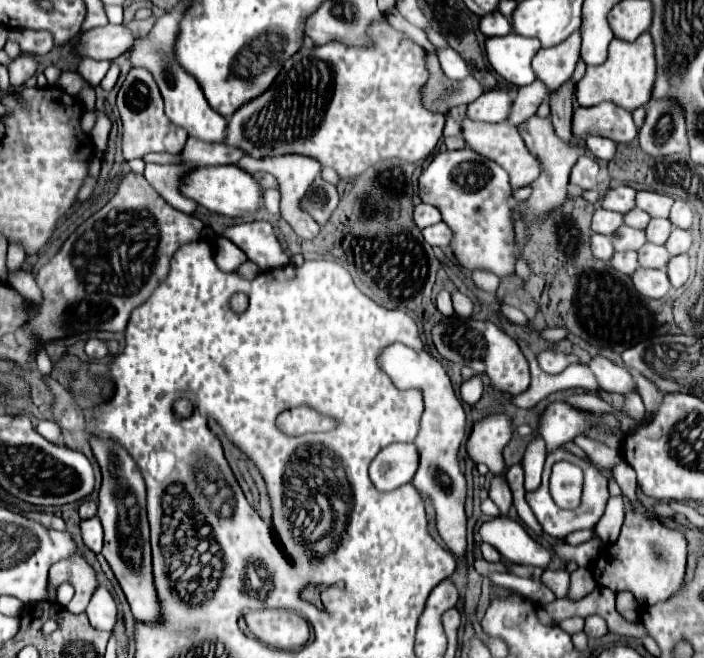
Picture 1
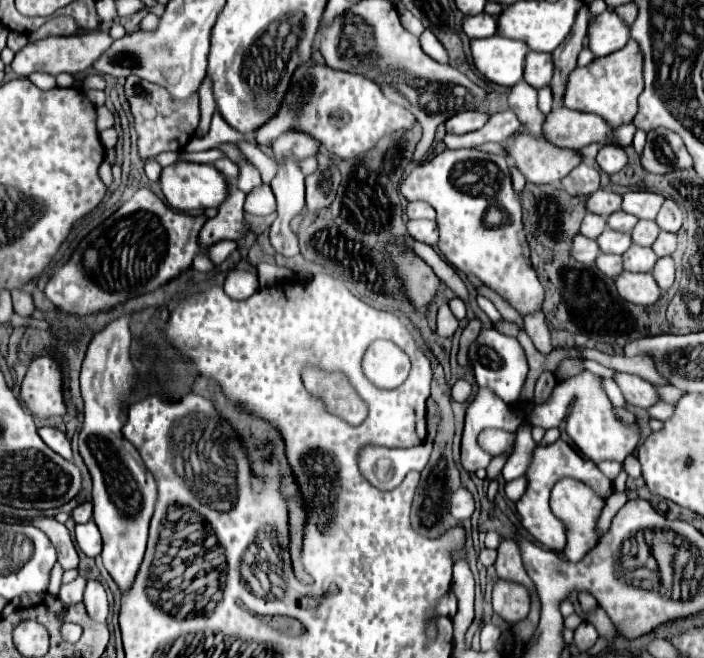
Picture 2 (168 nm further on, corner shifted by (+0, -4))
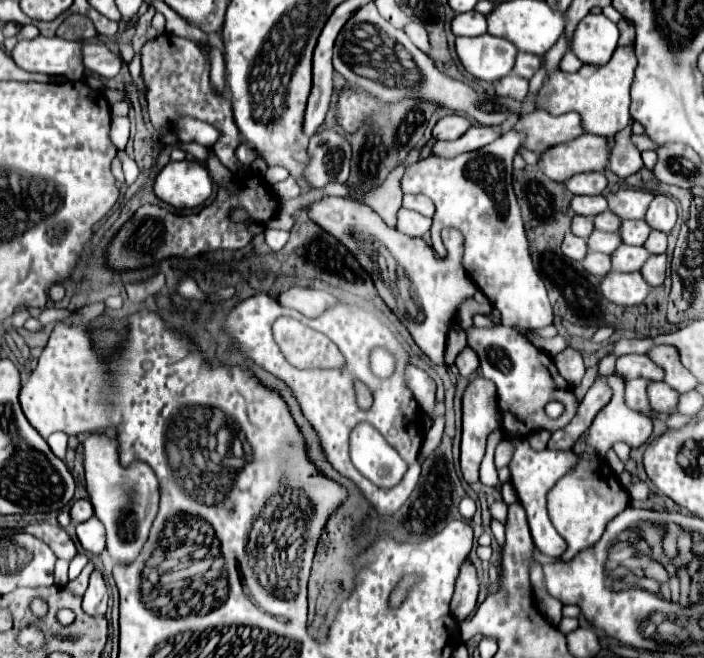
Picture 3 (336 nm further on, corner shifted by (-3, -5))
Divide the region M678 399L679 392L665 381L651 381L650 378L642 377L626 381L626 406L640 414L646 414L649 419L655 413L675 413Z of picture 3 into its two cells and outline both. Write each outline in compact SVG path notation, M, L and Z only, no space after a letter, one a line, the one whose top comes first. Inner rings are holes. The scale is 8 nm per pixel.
M634 378L626 381L625 402L630 409L640 414L646 414L652 419L654 410L651 408L648 387L652 383L650 378Z
M652 381L648 387L651 408L655 413L673 414L678 406L680 394L665 381Z

